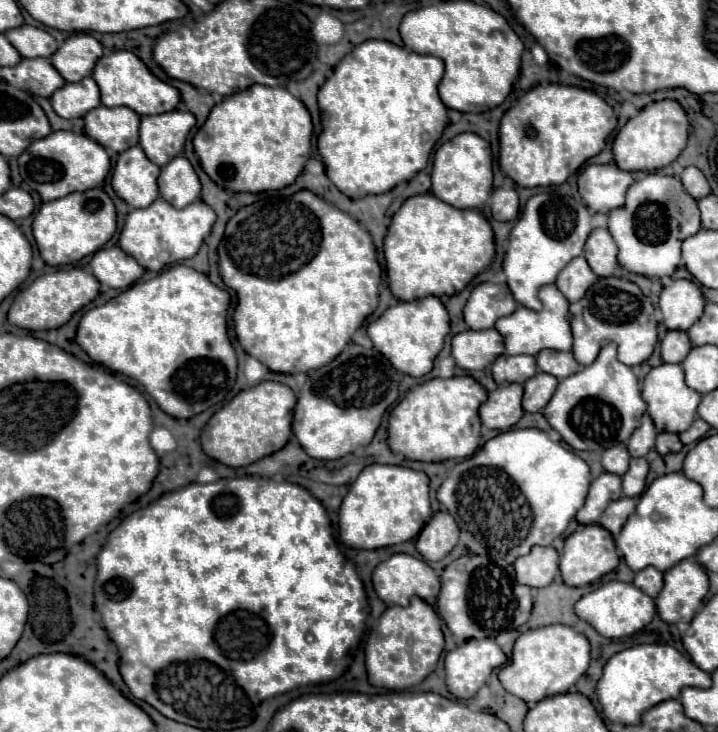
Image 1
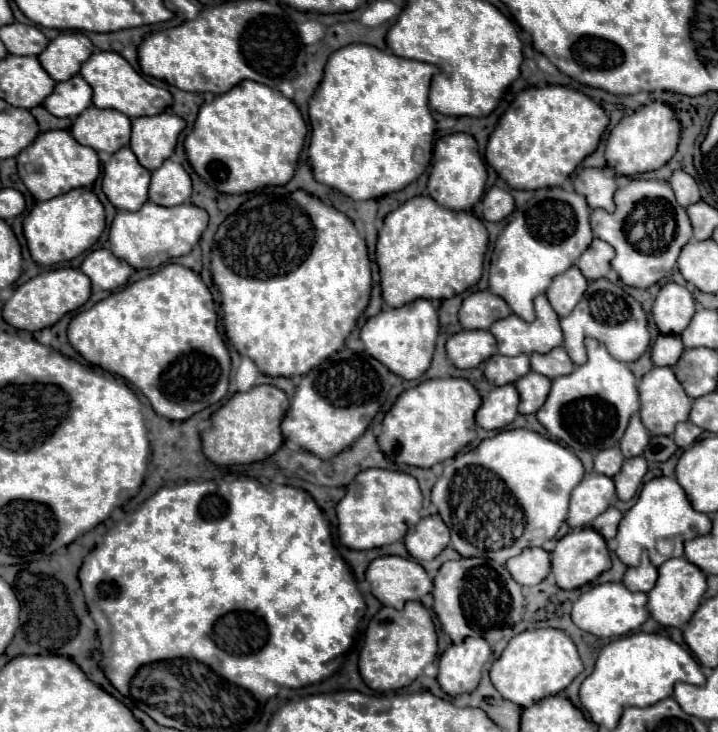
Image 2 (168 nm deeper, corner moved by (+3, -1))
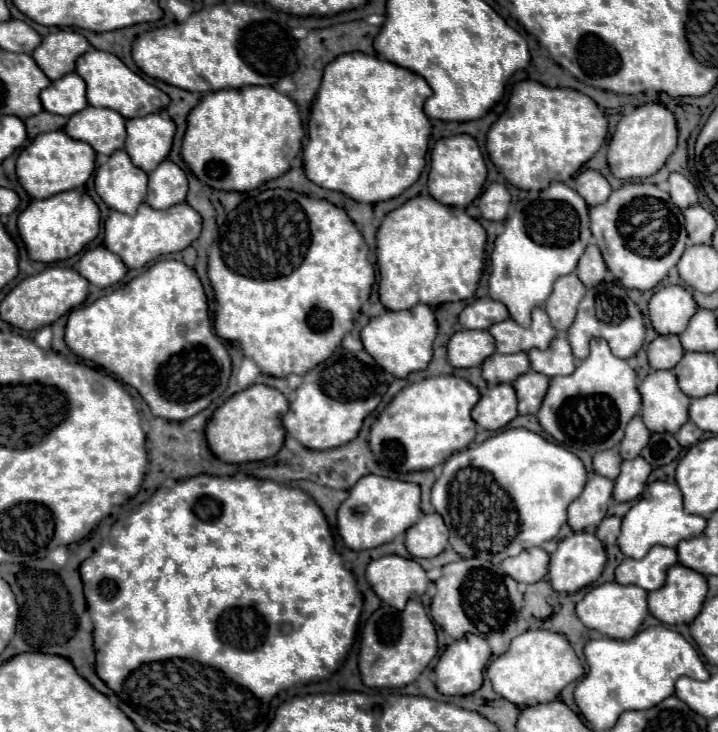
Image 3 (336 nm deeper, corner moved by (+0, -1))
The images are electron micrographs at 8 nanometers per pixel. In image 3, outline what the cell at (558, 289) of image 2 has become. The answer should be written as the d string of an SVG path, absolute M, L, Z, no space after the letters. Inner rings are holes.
M576 273L564 275L554 283L554 291L546 299L544 309L556 329L566 331L572 325L576 317L576 307L582 301L584 293L586 287L584 283L580 283L580 277Z

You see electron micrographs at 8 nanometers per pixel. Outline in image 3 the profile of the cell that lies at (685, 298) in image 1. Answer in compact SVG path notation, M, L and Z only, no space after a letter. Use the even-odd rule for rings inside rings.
M668 285L654 293L650 299L648 311L652 327L660 335L680 335L688 327L698 305L692 297L692 291L680 285Z

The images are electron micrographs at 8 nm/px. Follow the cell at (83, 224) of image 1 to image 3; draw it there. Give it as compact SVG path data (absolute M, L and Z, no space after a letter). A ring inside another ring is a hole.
M84 189L64 191L50 199L32 201L18 217L18 231L28 249L30 259L42 263L64 261L80 253L100 231L100 209Z

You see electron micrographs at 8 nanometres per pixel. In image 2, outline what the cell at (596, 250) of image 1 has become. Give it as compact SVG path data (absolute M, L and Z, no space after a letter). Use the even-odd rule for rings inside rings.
M593 239L591 245L587 247L587 251L581 255L581 259L575 265L581 269L581 273L589 281L593 281L593 279L601 279L609 273L611 259L613 259L613 247L609 247L609 243L601 241L601 239Z

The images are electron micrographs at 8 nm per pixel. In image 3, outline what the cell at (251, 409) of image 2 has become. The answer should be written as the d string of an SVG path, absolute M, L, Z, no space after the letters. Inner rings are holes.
M252 385L220 405L206 425L210 451L224 463L248 463L274 457L284 445L282 415L288 411L286 397L268 385Z

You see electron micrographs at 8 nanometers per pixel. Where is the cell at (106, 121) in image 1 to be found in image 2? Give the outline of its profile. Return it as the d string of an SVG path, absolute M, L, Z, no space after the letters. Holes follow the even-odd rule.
M89 107L73 121L69 131L81 145L113 153L129 145L131 121L121 111Z

